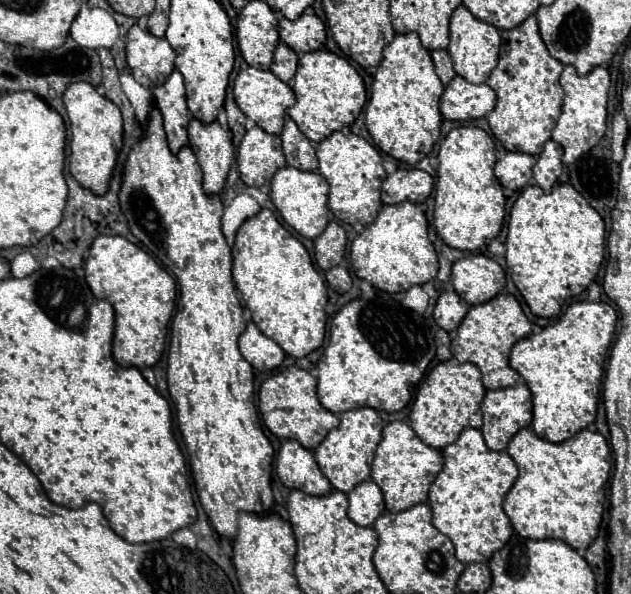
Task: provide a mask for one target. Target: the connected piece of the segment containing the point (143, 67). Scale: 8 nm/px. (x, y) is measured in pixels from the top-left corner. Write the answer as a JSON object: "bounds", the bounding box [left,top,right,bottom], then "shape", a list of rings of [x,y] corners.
{"bounds":[126,25,176,87],"shape":[[[132,25],[126,43],[126,61],[134,79],[144,87],[160,85],[174,71],[176,53],[162,37],[154,37],[142,25]]]}

